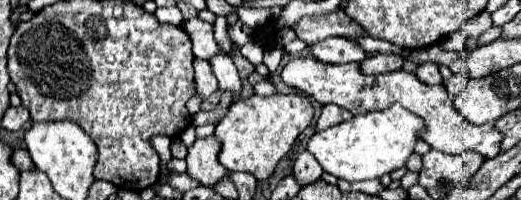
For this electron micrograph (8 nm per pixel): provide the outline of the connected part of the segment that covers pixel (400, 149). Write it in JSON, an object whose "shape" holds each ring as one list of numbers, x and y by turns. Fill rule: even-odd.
{"shape":[[392,105,382,111,370,111,366,115,352,117,336,127,328,127,310,137,310,153,318,159,324,171,332,173,338,179,346,181,366,181,380,179,386,173,392,173,406,165,414,153,416,141,424,131,424,121,404,109,402,105]]}

